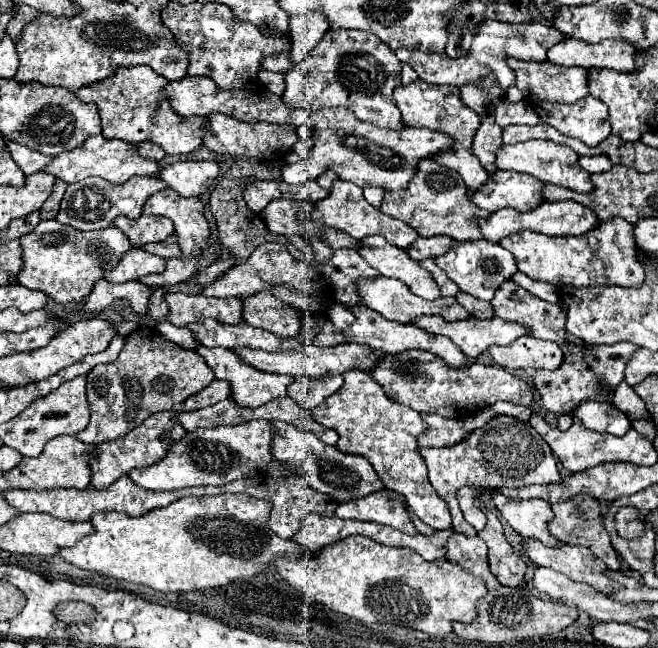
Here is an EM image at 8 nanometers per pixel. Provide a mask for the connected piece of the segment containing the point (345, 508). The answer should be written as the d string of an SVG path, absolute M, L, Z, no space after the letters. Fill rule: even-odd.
M381 490L377 494L369 494L359 498L359 502L343 502L337 506L337 518L351 518L351 520L367 520L377 522L383 526L397 528L405 534L417 534L413 524L409 522L409 514L403 508L403 498L393 494L391 490Z

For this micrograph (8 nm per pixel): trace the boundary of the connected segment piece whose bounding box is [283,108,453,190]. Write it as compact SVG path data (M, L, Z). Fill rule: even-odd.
M323 108L313 114L315 148L301 162L285 166L283 180L287 184L303 184L317 180L325 170L333 170L341 180L349 180L361 188L379 186L383 190L405 190L423 158L453 148L453 138L427 128L389 130L369 122L359 122L347 108Z

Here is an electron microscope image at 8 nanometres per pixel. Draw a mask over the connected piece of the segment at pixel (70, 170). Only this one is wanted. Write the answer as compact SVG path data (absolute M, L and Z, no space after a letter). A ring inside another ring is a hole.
M97 134L97 136L89 136L83 146L73 148L69 152L59 154L57 158L53 158L53 162L49 166L45 166L43 172L53 174L55 178L63 180L65 184L81 182L83 178L89 178L89 176L105 178L111 184L123 184L123 182L127 182L133 176L155 176L159 172L159 164L155 160L139 156L137 154L137 146L131 144L131 142L107 140L101 134Z

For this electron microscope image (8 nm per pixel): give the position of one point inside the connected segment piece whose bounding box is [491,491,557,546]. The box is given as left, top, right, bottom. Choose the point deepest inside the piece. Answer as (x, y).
(530, 518)

